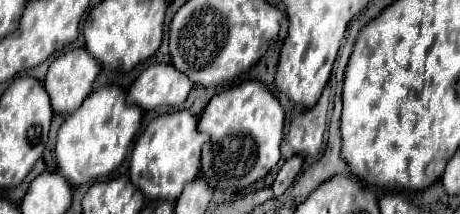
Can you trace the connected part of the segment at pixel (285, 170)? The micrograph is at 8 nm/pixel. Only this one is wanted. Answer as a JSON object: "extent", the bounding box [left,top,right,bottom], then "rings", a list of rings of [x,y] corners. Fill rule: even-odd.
{"extent":[272,155,304,197],"rings":[[[292,155],[290,159],[286,159],[286,163],[282,165],[282,169],[278,171],[278,175],[276,175],[274,183],[272,183],[272,191],[274,191],[276,197],[282,195],[294,183],[296,175],[302,169],[302,163],[304,163],[304,159],[300,155]]]}

